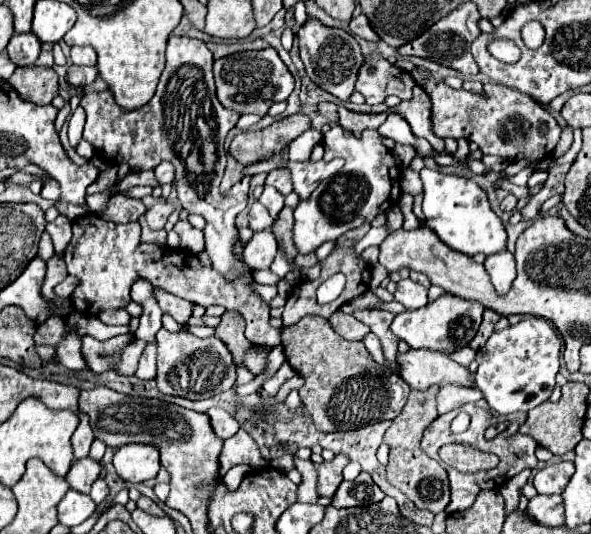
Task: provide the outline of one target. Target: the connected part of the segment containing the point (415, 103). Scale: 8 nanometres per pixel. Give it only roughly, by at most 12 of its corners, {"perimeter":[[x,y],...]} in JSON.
{"perimeter":[[416,85],[396,111],[434,151],[444,141],[430,131],[430,97]]}

